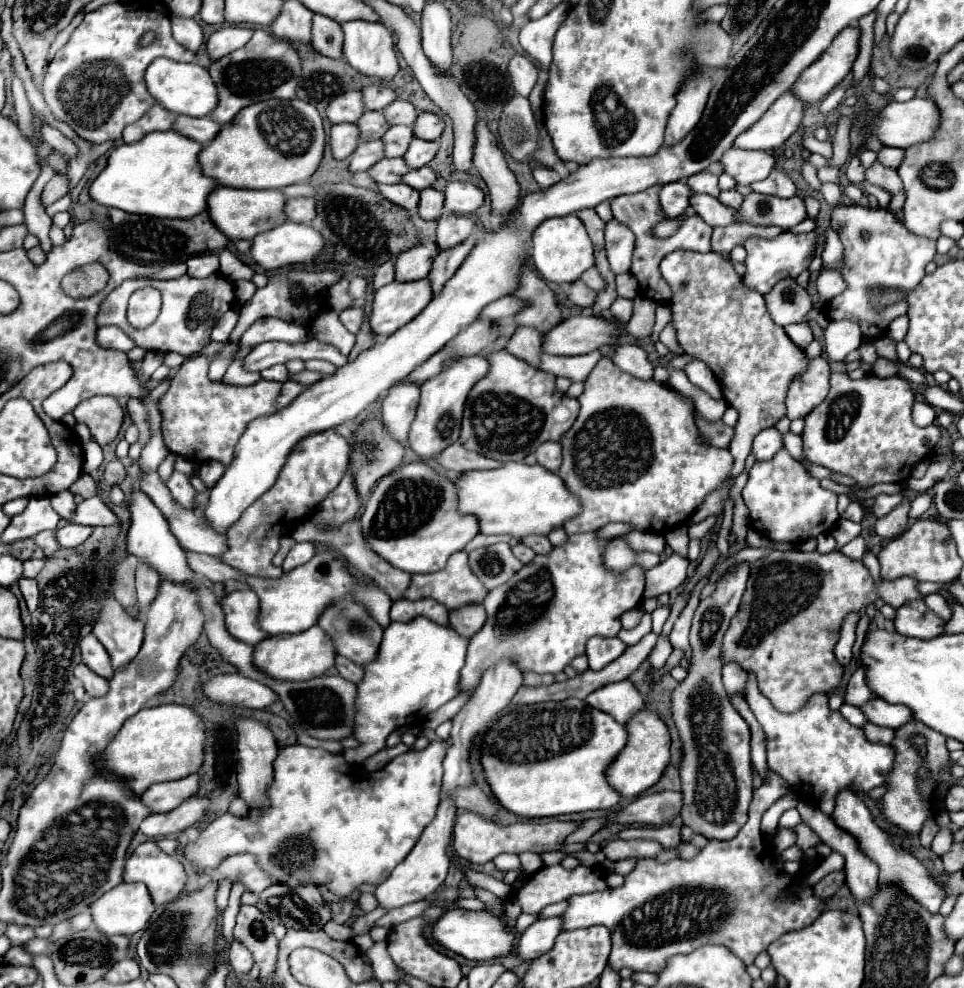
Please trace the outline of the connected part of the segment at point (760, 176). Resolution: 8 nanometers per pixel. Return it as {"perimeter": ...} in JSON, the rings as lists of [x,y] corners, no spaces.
{"perimeter":[[[730,148],[726,156],[722,156],[724,172],[734,176],[738,184],[752,184],[756,180],[764,180],[774,168],[774,156],[764,150],[742,150]]]}

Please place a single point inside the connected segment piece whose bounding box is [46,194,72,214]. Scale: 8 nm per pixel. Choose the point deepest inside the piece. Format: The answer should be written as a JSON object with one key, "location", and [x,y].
{"location":[61,204]}

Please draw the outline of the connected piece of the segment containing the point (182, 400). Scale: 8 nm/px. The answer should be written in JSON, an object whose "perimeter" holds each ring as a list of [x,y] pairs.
{"perimeter":[[[190,356],[172,378],[170,390],[160,398],[162,406],[162,436],[170,452],[182,458],[218,460],[224,466],[232,462],[232,452],[246,426],[260,416],[270,416],[276,410],[276,398],[282,390],[280,382],[258,380],[250,386],[234,386],[226,382],[212,382],[208,378],[208,358]]]}

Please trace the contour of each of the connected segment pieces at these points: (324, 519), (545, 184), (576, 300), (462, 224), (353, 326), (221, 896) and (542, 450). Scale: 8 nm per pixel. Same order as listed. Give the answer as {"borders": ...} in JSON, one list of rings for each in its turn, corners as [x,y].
{"borders":[[[[348,472],[342,478],[342,482],[336,486],[336,490],[330,492],[330,496],[320,504],[320,508],[312,516],[312,520],[320,522],[322,526],[326,526],[326,524],[338,526],[338,524],[344,524],[350,518],[354,518],[358,510],[360,510],[360,494],[356,490],[352,472]]],[[[536,166],[532,172],[534,172],[534,178],[536,178],[536,182],[540,184],[540,188],[550,188],[550,186],[554,186],[556,182],[560,182],[560,174],[558,174],[556,170],[552,170],[552,168]]],[[[576,280],[576,282],[568,284],[568,298],[570,298],[572,304],[586,308],[586,306],[592,306],[594,304],[596,292],[592,288],[588,288],[582,280]]],[[[446,212],[440,220],[438,220],[438,238],[436,238],[436,246],[440,250],[450,250],[458,244],[462,244],[472,230],[474,222],[470,218],[464,218],[460,214],[450,214]]],[[[348,308],[339,314],[339,319],[347,330],[357,334],[363,323],[364,311],[362,308]]],[[[224,880],[224,882],[220,882],[218,892],[216,892],[216,906],[218,906],[218,912],[224,912],[224,910],[226,910],[226,906],[228,906],[228,896],[230,896],[230,882]]],[[[544,442],[536,448],[536,460],[550,472],[556,472],[562,464],[562,446],[558,442]]]]}

